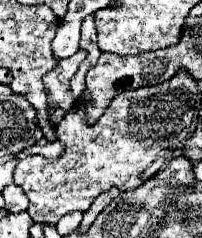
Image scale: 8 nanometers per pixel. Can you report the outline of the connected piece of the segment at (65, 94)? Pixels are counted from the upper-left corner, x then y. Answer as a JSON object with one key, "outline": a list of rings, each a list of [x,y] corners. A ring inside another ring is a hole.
{"outline":[[[77,51],[73,57],[57,61],[53,71],[49,71],[43,77],[43,83],[49,89],[49,107],[61,107],[61,109],[69,111],[75,105],[75,97],[71,93],[69,81],[75,75],[75,71],[79,69],[85,55],[87,55],[85,51]]]}

